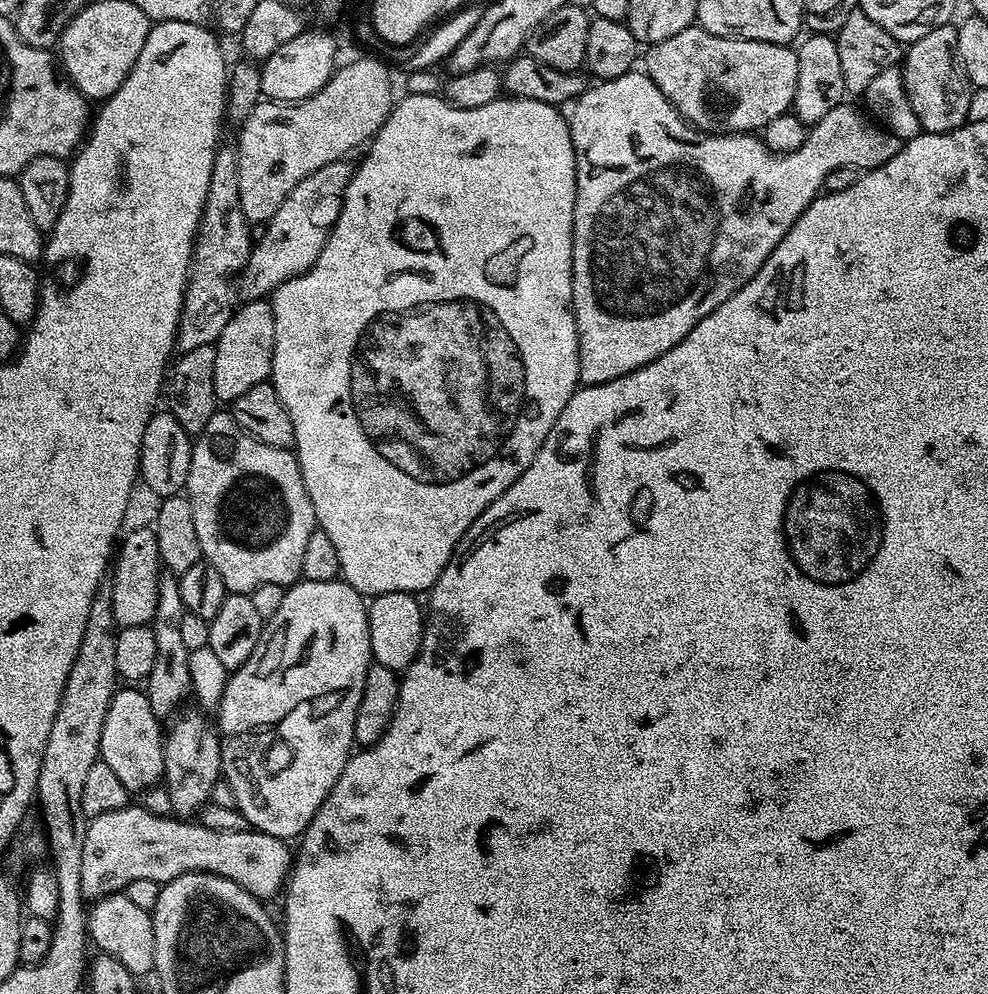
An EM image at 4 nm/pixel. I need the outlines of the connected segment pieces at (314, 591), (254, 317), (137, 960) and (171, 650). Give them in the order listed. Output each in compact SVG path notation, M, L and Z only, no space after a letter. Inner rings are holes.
M337 578L330 582L310 582L299 579L285 591L282 598L282 606L272 616L267 617L266 623L258 644L254 646L254 652L241 668L235 669L229 675L226 682L226 690L220 699L218 715L218 735L220 738L220 767L223 779L228 781L233 798L236 800L236 811L248 819L249 825L257 832L265 832L276 836L282 841L291 841L304 835L308 823L314 818L314 814L322 806L322 802L328 799L332 793L332 787L338 782L342 770L346 766L349 756L354 751L354 714L358 712L358 702L362 700L362 690L366 684L366 674L374 661L370 650L370 630L368 629L368 609L365 597L355 592L343 579Z
M267 299L241 303L233 311L226 330L216 339L214 354L214 394L217 401L242 398L246 390L265 383L272 374L274 358L274 314Z
M123 894L103 896L88 908L88 939L95 947L96 944L100 947L97 949L103 955L118 958L118 962L122 962L134 977L143 978L156 967L152 913L141 910Z
M161 571L156 583L156 609L150 627L154 630L155 657L154 667L146 681L146 691L150 710L154 710L160 721L167 721L181 711L184 699L192 692L190 678L190 649L182 642L182 618L185 616L182 590L177 573ZM168 716L168 717L167 717Z

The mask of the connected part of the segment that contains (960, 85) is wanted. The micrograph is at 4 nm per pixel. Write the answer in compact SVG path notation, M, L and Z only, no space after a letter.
M949 22L922 34L912 44L907 45L902 56L904 85L918 114L918 122L924 132L949 132L961 128L968 119L972 88L958 58L958 34L956 24Z

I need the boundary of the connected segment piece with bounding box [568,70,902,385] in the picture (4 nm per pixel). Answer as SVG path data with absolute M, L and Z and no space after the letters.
M633 70L622 74L613 80L602 80L585 87L584 93L576 97L571 105L572 116L568 120L568 129L572 135L572 145L576 151L576 205L572 219L572 313L576 319L576 333L578 334L578 362L580 363L580 384L601 384L610 382L614 378L622 378L631 372L637 372L642 366L654 362L654 358L662 358L666 350L678 346L726 298L730 298L770 258L774 246L782 242L782 238L798 222L798 218L810 206L810 202L821 195L826 174L830 170L838 170L838 166L854 165L858 170L867 170L882 166L902 146L901 140L894 134L885 132L879 124L873 122L859 107L851 108L848 102L834 106L822 122L808 128L808 137L802 146L792 152L778 152L769 148L759 135L746 132L731 134L709 134L692 127L681 116L679 110L672 105L654 86L654 82L647 74L640 70Z

